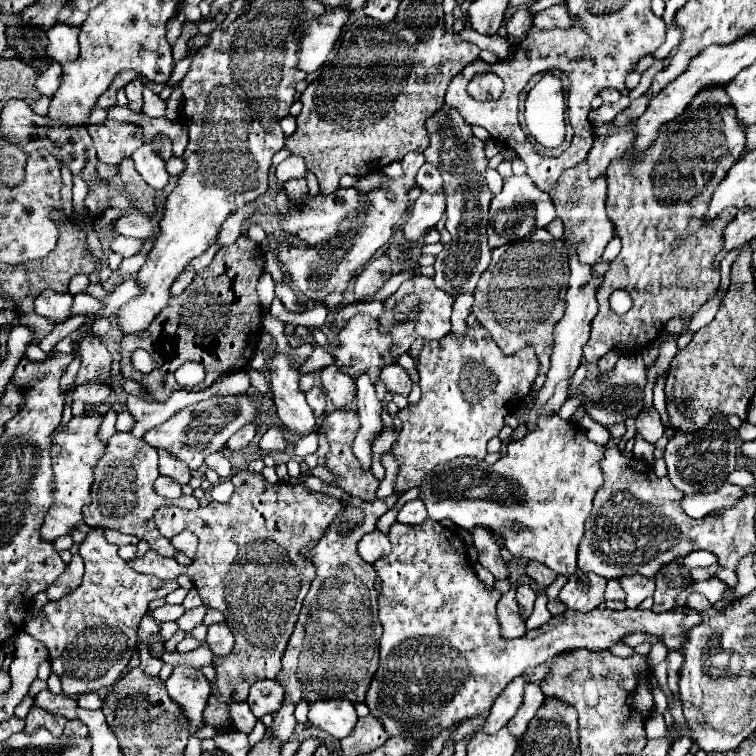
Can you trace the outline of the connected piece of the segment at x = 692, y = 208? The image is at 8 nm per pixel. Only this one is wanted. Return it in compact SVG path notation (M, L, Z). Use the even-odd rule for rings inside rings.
M724 88L702 90L686 108L686 112L666 126L660 130L658 140L638 160L632 160L630 156L634 154L628 150L608 168L606 212L614 224L616 236L622 240L622 252L610 264L610 270L604 274L604 280L598 288L598 318L592 320L590 340L584 346L586 362L598 362L598 358L610 350L626 354L644 350L664 332L668 320L696 312L702 304L706 304L706 300L710 300L710 296L714 296L720 284L720 272L712 268L712 262L722 250L722 232L736 212L724 212L712 224L704 224L704 214L716 186L726 178L732 164L736 164L744 152L746 132L738 124L736 112L730 106L730 98L726 96ZM614 290L626 290L634 302L632 308L622 316L616 316L608 304L608 298Z

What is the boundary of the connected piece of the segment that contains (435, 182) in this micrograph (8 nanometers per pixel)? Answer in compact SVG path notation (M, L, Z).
M424 164L416 176L416 184L418 188L426 190L426 192L442 192L444 190L444 184L442 184L442 176L430 166L430 164Z

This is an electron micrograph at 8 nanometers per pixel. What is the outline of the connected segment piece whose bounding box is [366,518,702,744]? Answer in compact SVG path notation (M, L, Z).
M426 518L422 524L392 524L388 538L392 542L392 552L372 564L382 586L378 598L378 618L384 626L384 634L380 640L380 666L366 692L366 706L370 708L370 716L380 720L388 736L406 736L418 740L418 744L428 744L442 730L490 712L492 702L514 678L518 678L526 668L544 664L560 652L576 648L600 652L616 644L628 632L654 634L664 640L668 650L682 650L686 632L702 620L702 614L690 608L656 614L640 608L626 608L618 612L600 606L588 614L566 610L562 616L552 616L544 626L530 630L522 638L504 640L496 618L500 592L496 588L484 588L478 580L470 564L466 544L458 534L454 534L454 530Z

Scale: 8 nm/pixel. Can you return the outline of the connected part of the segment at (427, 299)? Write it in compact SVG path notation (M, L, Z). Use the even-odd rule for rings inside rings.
M416 274L414 278L410 278L410 280L406 280L406 282L404 282L404 284L402 284L390 298L386 298L386 300L384 300L384 312L380 314L378 324L380 324L380 330L382 330L382 332L390 332L390 336L394 338L394 344L392 344L392 350L390 350L390 354L394 356L394 362L396 362L404 352L410 350L410 346L412 346L412 342L414 342L416 338L424 338L424 340L440 340L442 336L446 336L446 334L450 332L452 304L454 304L454 298L452 298L450 294L442 292L440 288L436 288L432 278L418 276L418 274ZM406 294L418 294L418 296L422 298L418 320L414 320L414 322L410 322L410 324L404 324L404 326L394 326L394 324L390 324L392 308L394 308L394 304L400 302L400 298L404 298Z

